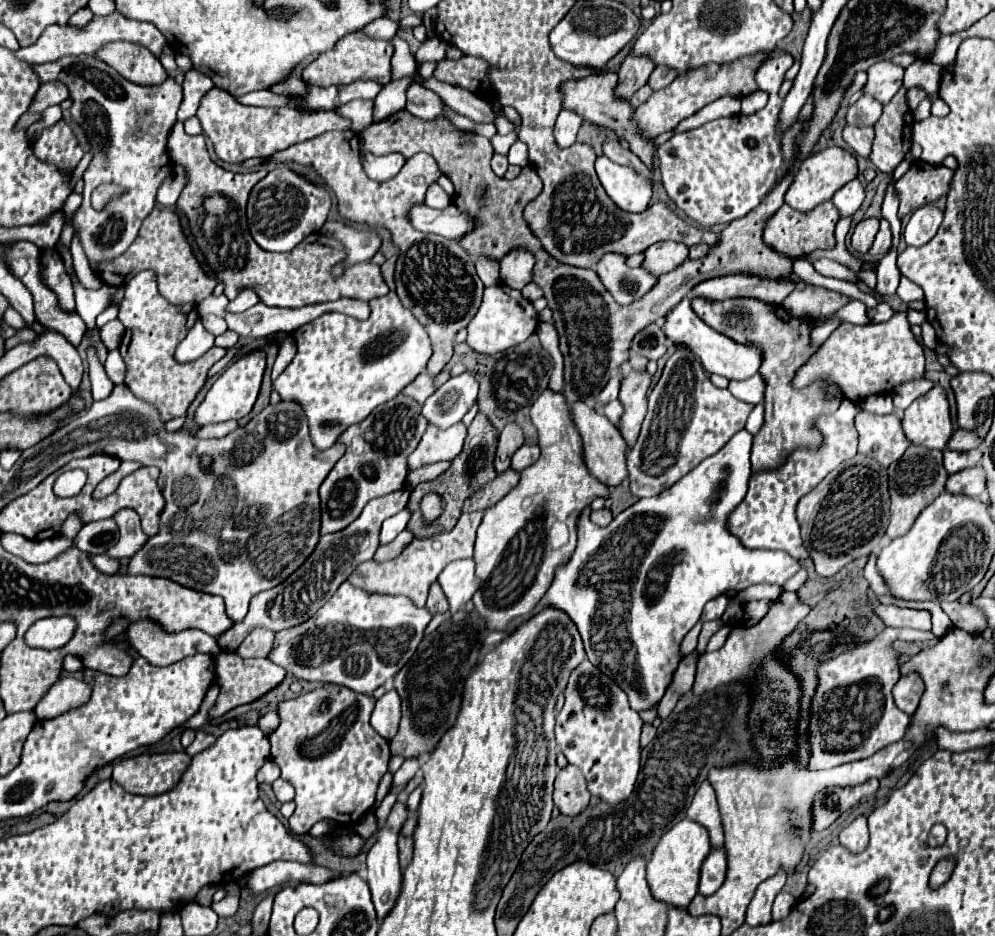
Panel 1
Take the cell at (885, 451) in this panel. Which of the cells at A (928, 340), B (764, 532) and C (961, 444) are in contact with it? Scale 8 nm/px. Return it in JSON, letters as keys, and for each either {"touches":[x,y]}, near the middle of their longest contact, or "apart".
{"A":"apart","B":{"touches":[856,429]},"C":"apart"}

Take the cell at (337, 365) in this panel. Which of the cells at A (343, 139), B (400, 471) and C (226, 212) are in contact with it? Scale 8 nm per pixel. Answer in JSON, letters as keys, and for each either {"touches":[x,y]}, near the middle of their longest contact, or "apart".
{"A":{"touches":[419,323]},"B":{"touches":[366,416]},"C":{"touches":[379,296]}}

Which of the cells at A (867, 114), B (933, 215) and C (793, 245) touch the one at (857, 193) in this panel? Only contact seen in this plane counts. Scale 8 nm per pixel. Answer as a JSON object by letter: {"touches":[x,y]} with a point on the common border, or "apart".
{"A":"apart","B":"apart","C":{"touches":[836,208]}}

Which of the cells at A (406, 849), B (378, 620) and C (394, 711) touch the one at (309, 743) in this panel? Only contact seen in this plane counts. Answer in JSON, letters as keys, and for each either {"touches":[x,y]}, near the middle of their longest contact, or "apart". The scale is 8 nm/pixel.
{"A":"apart","B":{"touches":[348,688]},"C":{"touches":[372,725]}}

